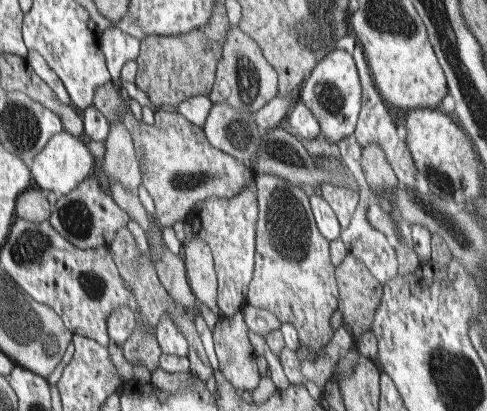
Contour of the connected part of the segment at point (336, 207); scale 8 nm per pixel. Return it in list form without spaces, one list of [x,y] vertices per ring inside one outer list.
[[[324,183],[324,185],[320,185],[318,193],[332,207],[342,227],[350,224],[359,202],[358,191],[352,191],[347,186],[334,186],[330,183]]]

